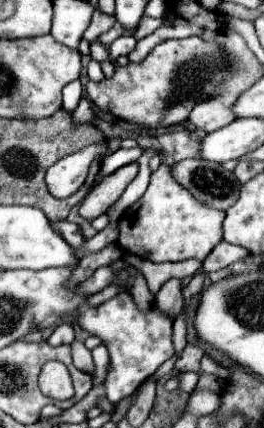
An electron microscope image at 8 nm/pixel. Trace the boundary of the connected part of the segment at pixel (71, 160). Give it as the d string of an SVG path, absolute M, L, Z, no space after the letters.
M107 143L103 145L89 145L69 157L63 157L61 161L57 161L53 167L49 167L45 181L47 187L51 191L53 197L65 199L69 195L73 195L87 177L87 169L91 165L91 161L99 155L103 155L107 151Z

